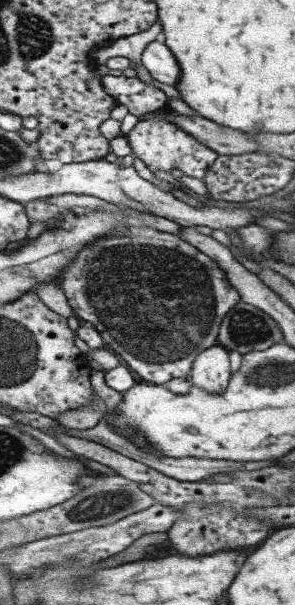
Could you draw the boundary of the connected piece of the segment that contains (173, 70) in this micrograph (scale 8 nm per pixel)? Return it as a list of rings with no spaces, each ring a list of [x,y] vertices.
[[[154,40],[144,48],[141,56],[142,65],[150,72],[152,78],[166,85],[178,86],[180,65],[165,43]]]

